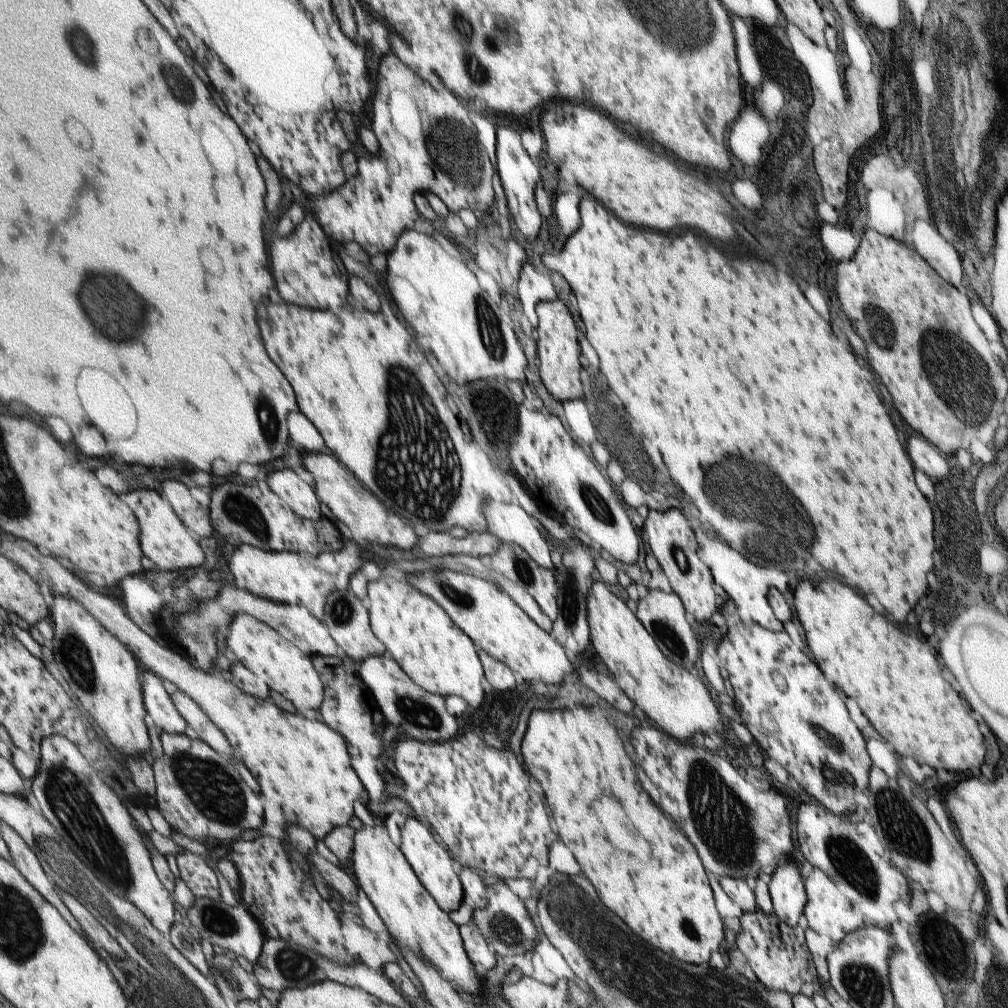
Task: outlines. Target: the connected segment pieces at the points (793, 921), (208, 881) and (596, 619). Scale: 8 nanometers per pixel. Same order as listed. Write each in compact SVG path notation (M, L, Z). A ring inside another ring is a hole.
M793 861L775 865L774 869L773 874L767 877L773 912L790 926L796 926L802 922L808 902L800 870Z
M181 851L177 860L181 877L192 887L198 897L223 900L218 870L214 870L208 864L208 859L192 852Z
M604 581L591 582L587 594L587 621L594 651L615 676L618 686L664 733L676 740L688 740L698 732L706 734L709 730L718 731L720 736L725 733L720 712L712 702L708 688L690 671L681 669L665 657L642 621L632 614L624 601L608 590Z

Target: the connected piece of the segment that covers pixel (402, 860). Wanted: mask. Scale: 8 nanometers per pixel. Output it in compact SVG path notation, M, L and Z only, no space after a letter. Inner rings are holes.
M377 815L372 817L374 826L357 825L356 830L353 864L359 888L364 890L380 918L384 921L388 932L396 942L402 943L409 951L427 960L448 982L451 982L454 988L459 988L460 986L462 990L472 995L478 994L480 992L478 990L478 978L476 978L474 966L470 964L469 956L466 954L459 926L454 924L448 913L438 906L436 899L432 898L429 890L426 890L424 885L418 880L414 869L410 866L409 859L390 840L382 817Z

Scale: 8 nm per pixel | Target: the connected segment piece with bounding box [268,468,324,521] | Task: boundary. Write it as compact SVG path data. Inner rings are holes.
M284 468L268 476L268 482L298 514L313 521L323 519L321 496L296 470Z

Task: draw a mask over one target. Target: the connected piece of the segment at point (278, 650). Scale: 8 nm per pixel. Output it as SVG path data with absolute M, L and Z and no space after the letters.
M240 613L228 632L228 644L239 656L240 662L264 679L272 688L289 699L299 712L321 710L327 697L327 686L316 670L313 657L287 640L280 632L255 616Z

